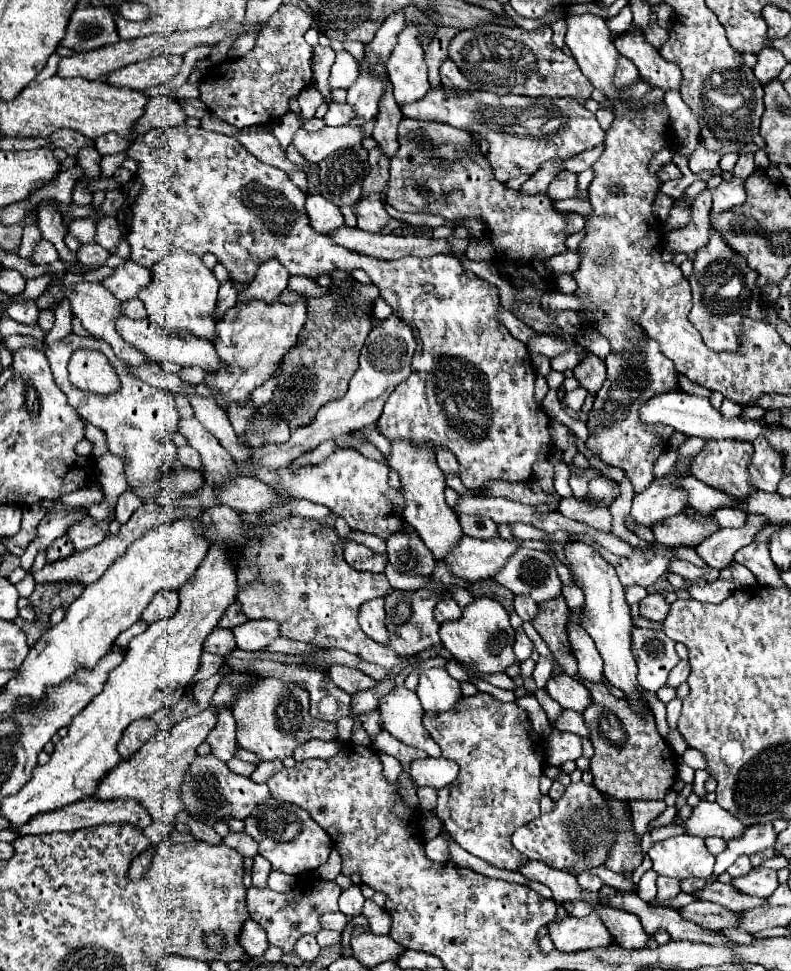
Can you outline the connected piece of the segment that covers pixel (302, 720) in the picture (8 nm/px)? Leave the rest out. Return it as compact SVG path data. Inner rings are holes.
M258 676L258 682L254 682L254 686L246 686L246 690L238 694L238 702L232 706L232 714L236 718L238 744L246 750L256 752L262 760L288 758L300 744L312 738L334 740L338 736L336 724L310 716L308 690L294 682L286 684L280 678Z

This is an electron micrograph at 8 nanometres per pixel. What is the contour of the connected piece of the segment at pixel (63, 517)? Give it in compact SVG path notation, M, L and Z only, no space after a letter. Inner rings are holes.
M84 510L78 512L78 514L68 514L68 512L56 512L56 514L52 514L52 512L48 512L48 514L40 520L40 524L38 524L34 540L26 546L24 554L20 556L22 568L24 568L24 570L30 570L30 566L34 564L36 554L38 554L40 550L46 550L54 540L62 538L62 536L66 534L68 526L72 526L74 522L78 522L82 516L86 516Z

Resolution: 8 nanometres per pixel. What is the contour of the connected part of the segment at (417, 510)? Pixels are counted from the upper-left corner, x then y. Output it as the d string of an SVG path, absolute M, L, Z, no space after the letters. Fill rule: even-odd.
M392 440L392 450L388 456L384 456L382 462L400 474L402 494L406 500L404 514L402 514L404 520L416 528L418 536L432 550L434 558L442 560L462 538L462 528L456 514L444 500L446 482L442 470L438 470L434 448L428 442L422 446L414 446L410 440Z

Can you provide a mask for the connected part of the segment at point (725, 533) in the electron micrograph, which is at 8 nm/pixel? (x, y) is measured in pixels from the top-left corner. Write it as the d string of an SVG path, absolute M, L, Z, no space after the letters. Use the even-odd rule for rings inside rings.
M750 514L748 524L744 528L738 528L738 530L722 528L716 534L712 534L710 538L706 538L706 542L698 544L696 552L708 566L722 570L734 560L734 554L740 548L744 548L746 544L750 544L754 540L760 526L764 526L764 524L766 524L764 518Z

